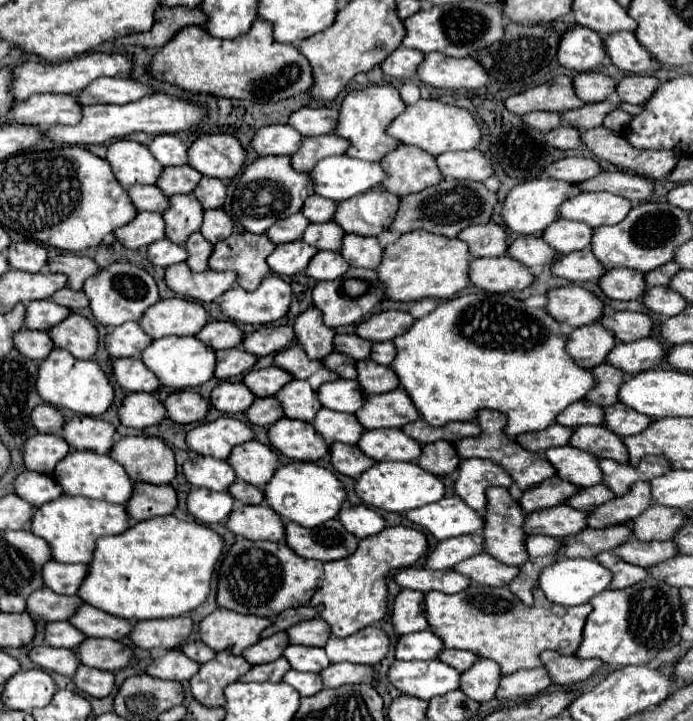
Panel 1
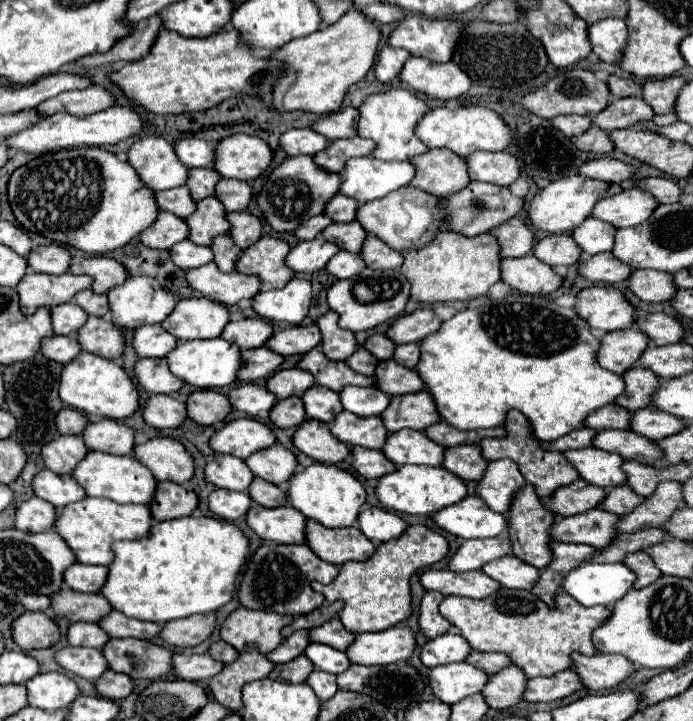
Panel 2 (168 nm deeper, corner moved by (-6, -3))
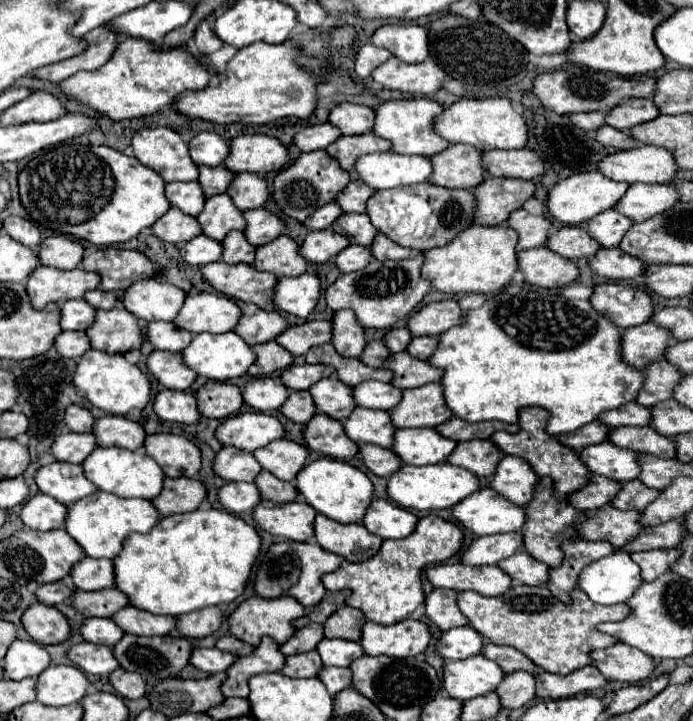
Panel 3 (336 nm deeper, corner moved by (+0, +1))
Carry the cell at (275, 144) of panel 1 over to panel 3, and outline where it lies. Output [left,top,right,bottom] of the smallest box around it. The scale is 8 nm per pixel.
[293,122,341,152]

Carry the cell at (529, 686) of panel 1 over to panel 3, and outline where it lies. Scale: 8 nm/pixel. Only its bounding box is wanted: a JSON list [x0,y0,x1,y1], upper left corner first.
[535,666,607,698]

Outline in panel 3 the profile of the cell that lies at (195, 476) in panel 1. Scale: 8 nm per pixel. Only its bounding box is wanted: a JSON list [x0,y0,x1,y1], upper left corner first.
[213,446,261,482]

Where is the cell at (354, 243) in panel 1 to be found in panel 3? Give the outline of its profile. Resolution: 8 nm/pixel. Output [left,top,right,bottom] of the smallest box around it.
[371,234,413,260]

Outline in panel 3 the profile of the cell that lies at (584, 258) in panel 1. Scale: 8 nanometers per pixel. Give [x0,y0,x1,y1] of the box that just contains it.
[589,248,645,280]

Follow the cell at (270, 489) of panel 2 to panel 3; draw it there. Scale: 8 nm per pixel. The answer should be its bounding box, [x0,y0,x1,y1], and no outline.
[255,470,297,502]

